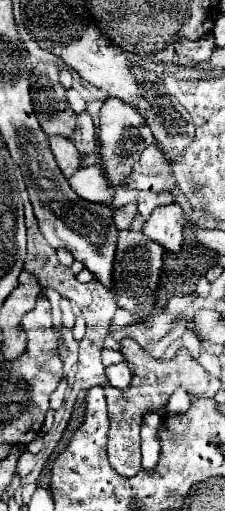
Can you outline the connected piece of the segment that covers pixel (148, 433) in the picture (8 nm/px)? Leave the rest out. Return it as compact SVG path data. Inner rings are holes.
M149 413L143 419L141 427L141 453L143 453L143 469L153 471L157 467L159 455L161 455L161 443L157 437L157 429L161 427L161 415L159 413Z

